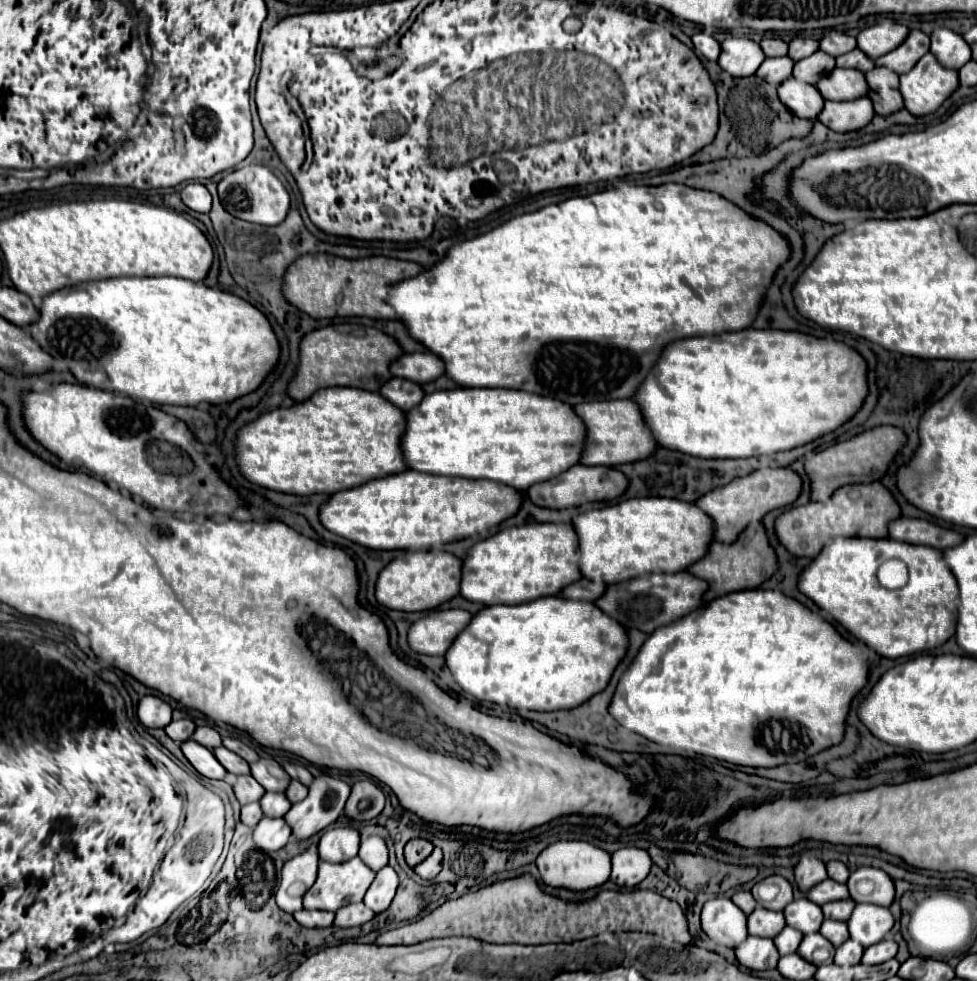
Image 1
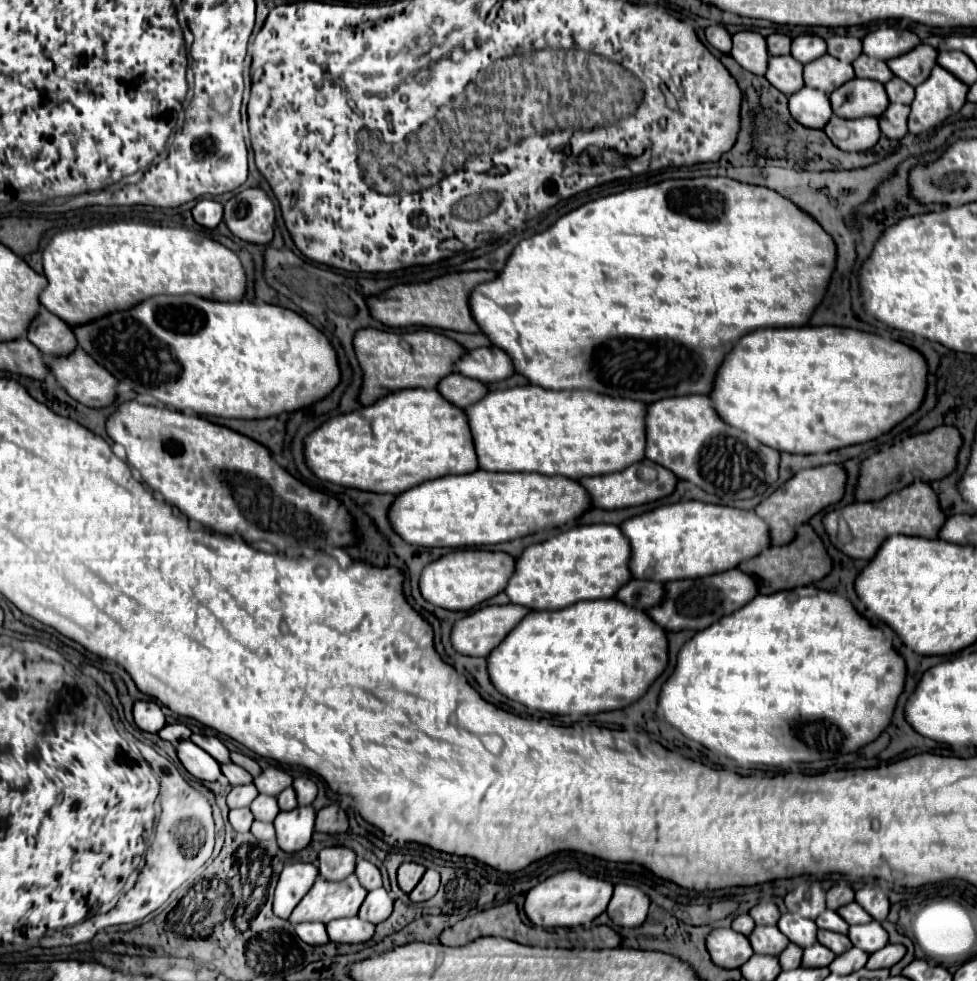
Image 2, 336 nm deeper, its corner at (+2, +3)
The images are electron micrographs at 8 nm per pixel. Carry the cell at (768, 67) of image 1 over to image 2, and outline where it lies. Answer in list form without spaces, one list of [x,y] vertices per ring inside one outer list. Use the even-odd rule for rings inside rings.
[[[770,56],[766,80],[770,80],[770,84],[782,94],[790,96],[804,86],[802,68],[804,66],[798,64],[792,56]]]

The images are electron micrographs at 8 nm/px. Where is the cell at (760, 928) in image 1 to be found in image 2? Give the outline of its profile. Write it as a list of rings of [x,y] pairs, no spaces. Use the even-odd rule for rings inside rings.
[[[760,926],[748,936],[748,940],[756,954],[770,956],[778,956],[790,944],[790,940],[776,926]]]

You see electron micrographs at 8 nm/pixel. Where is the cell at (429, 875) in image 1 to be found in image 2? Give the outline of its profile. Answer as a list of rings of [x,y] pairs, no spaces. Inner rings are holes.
[[[430,868],[430,870],[426,870],[426,874],[418,882],[418,886],[410,892],[410,900],[412,902],[426,902],[438,892],[438,886],[440,886],[440,874]]]

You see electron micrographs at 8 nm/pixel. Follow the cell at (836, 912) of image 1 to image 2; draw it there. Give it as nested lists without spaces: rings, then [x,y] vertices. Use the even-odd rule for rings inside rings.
[[[824,910],[824,912],[818,916],[816,926],[818,926],[818,928],[824,928],[824,930],[840,932],[840,934],[848,934],[848,928],[850,928],[834,910]]]

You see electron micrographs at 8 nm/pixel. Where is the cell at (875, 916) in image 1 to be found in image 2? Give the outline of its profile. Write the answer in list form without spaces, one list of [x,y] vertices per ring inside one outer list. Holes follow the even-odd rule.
[[[878,922],[850,926],[848,938],[852,940],[852,944],[856,948],[866,950],[868,954],[872,954],[872,952],[876,952],[876,950],[880,950],[882,946],[888,944],[888,932]]]

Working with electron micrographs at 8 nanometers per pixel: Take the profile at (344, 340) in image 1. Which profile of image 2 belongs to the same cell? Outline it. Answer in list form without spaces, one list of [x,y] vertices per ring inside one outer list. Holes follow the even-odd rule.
[[[364,328],[354,336],[354,350],[364,370],[364,384],[360,390],[360,402],[364,406],[372,406],[380,398],[404,388],[436,390],[442,378],[456,372],[456,364],[460,356],[466,354],[464,346],[460,346],[456,340],[444,334],[436,334],[430,330],[398,334],[398,332],[386,332],[376,328]]]

